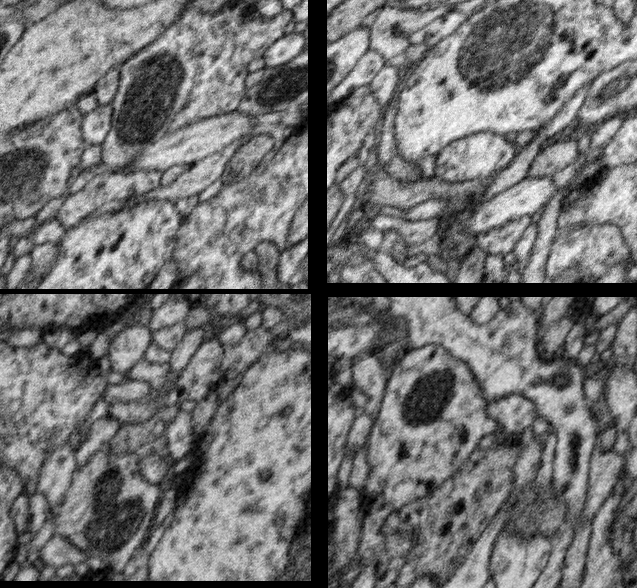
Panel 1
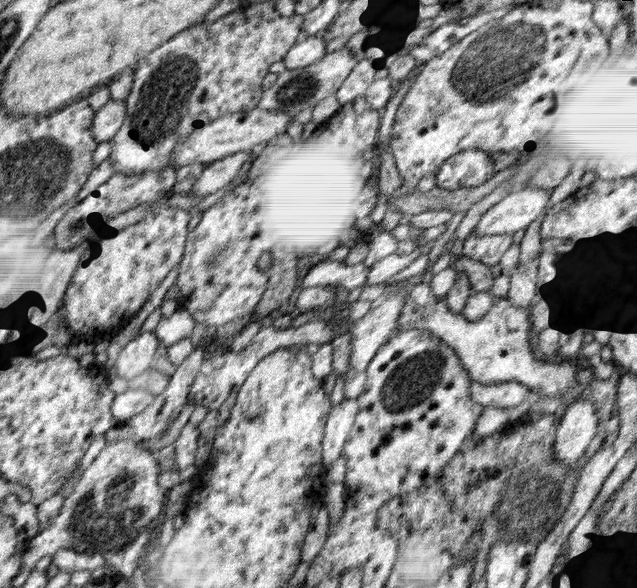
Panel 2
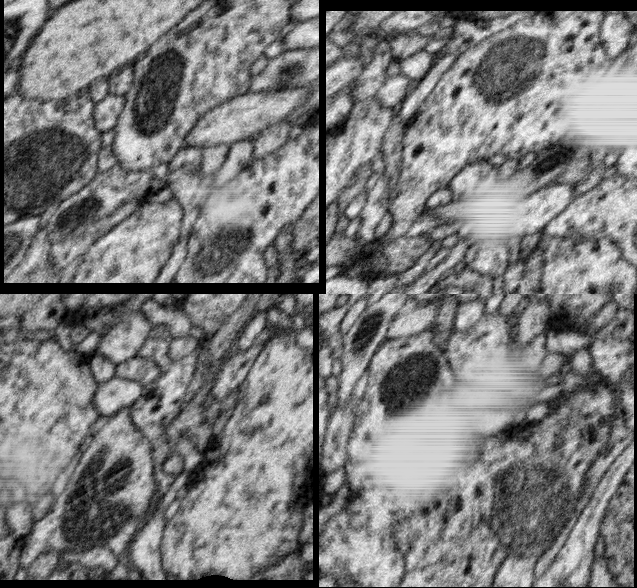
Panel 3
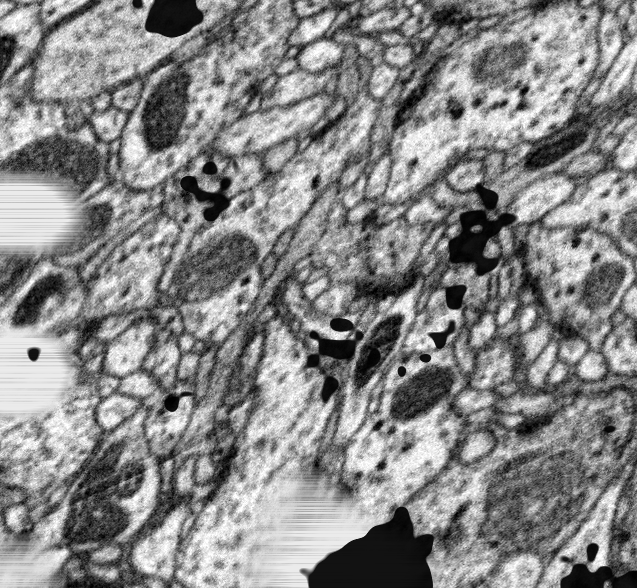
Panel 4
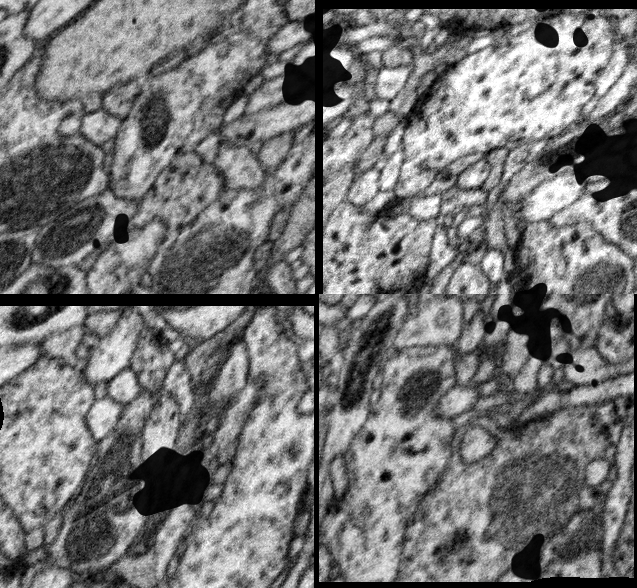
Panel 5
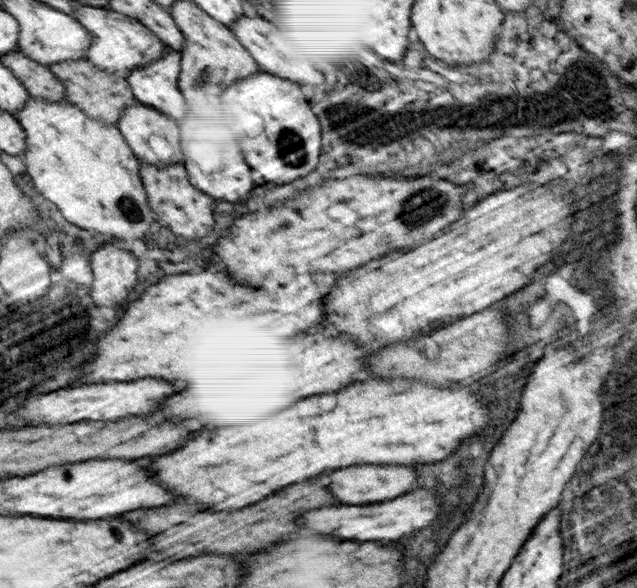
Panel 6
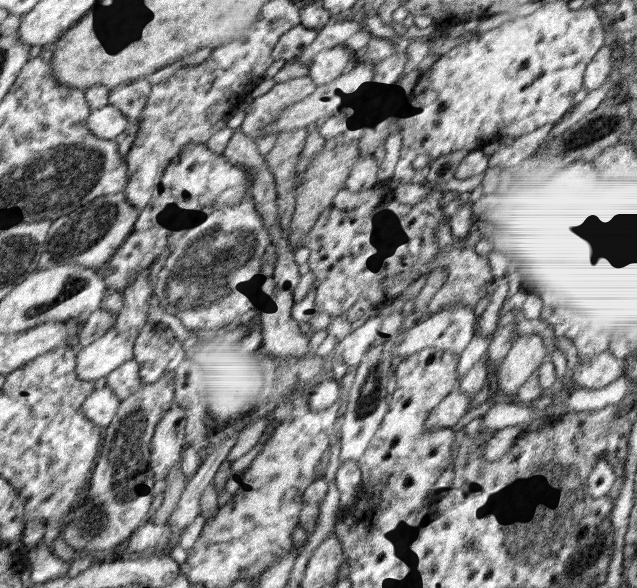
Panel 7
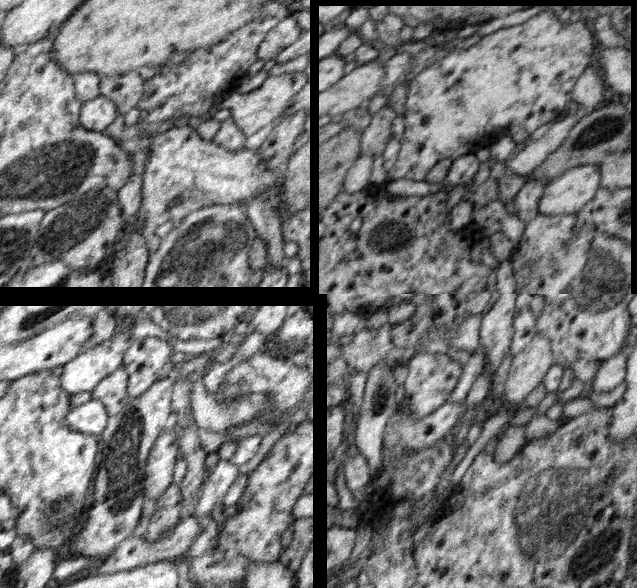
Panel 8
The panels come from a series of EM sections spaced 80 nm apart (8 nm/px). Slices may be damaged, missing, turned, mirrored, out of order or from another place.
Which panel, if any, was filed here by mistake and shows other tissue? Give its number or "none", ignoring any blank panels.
6

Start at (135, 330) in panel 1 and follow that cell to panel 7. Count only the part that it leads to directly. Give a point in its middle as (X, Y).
(117, 347)

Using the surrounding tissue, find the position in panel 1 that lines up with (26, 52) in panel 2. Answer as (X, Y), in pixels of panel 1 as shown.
(16, 61)

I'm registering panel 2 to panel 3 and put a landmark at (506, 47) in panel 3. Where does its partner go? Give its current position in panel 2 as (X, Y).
(494, 42)

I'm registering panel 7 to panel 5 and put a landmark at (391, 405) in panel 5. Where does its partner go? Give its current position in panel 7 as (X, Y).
(400, 409)

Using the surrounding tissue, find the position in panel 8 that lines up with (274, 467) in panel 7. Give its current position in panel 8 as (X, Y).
(268, 478)

